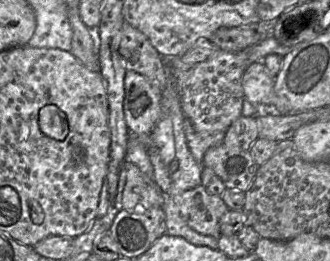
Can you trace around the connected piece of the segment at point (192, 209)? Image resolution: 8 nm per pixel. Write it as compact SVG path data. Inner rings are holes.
M199 185L176 196L175 203L192 229L216 238L221 236L220 220L229 210L221 196L211 195L204 186Z

